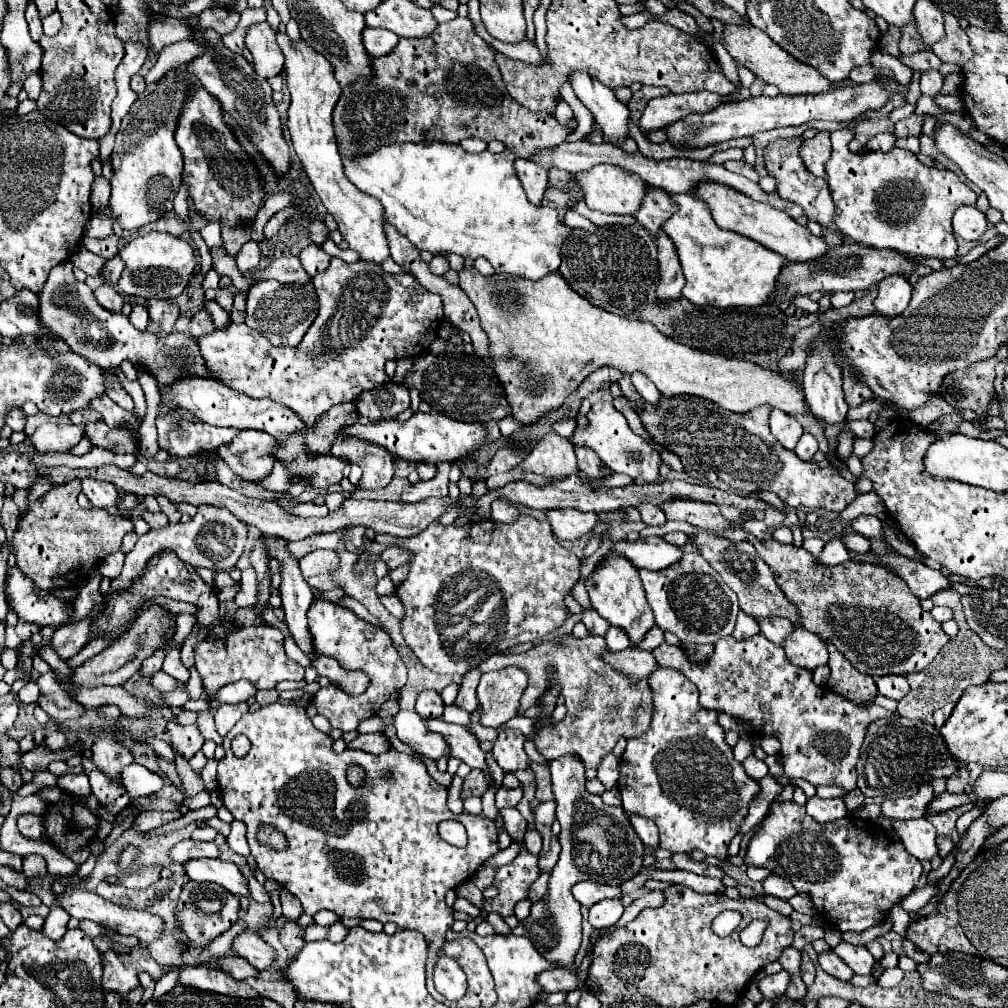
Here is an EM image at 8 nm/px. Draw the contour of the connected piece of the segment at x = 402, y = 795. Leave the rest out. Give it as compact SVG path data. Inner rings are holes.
M271 703L259 707L253 713L245 713L237 725L225 737L225 759L217 765L219 793L231 815L247 825L247 839L251 855L257 859L259 871L277 881L283 889L299 897L303 911L315 915L321 909L329 909L343 917L357 919L377 919L381 923L393 921L401 929L415 929L425 935L429 943L427 955L427 991L439 1003L449 1007L491 1007L497 1001L493 975L487 967L485 955L470 938L445 941L445 933L453 925L453 909L445 903L445 893L457 889L463 881L475 875L475 871L499 851L497 847L497 827L487 817L473 817L475 821L461 821L467 829L467 845L453 847L439 837L437 825L443 819L457 819L447 807L447 789L439 785L425 769L421 761L411 755L399 753L395 749L385 755L371 755L357 749L345 749L345 753L333 753L331 739L323 737L307 717L303 707ZM237 735L247 735L251 741L251 751L237 759L231 751L231 741ZM359 765L365 771L365 781L361 787L349 785L347 767ZM267 823L281 831L287 839L287 847L277 851L269 845L259 843L257 831ZM441 953L457 959L465 975L469 977L469 989L463 999L447 1001L433 987L433 969L437 955Z

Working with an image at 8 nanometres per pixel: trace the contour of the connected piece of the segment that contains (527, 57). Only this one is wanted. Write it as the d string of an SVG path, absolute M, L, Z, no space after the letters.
M482 24L474 25L474 30L488 44L512 59L534 65L539 65L543 61L536 42L527 37L517 44L508 44L491 37Z

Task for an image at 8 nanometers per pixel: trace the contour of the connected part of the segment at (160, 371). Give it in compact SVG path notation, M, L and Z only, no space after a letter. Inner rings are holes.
M71 261L61 263L61 267L53 267L53 271L49 273L43 291L39 293L37 317L55 339L65 341L71 347L71 351L87 357L91 363L103 369L115 369L125 359L129 359L133 365L143 365L147 371L151 371L159 387L167 387L181 375L199 375L215 379L205 369L197 343L191 335L169 333L165 337L157 337L149 331L137 331L125 315L111 313L97 303L93 291L85 283L79 283L75 279Z

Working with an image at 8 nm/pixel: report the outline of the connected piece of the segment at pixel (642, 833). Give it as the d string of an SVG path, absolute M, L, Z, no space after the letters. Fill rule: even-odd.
M631 815L631 825L635 827L637 835L641 837L641 841L651 849L651 851L657 851L659 849L659 831L657 831L657 825L645 817L639 817L639 815Z

